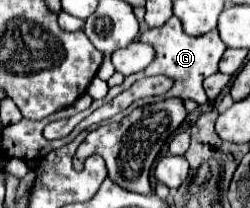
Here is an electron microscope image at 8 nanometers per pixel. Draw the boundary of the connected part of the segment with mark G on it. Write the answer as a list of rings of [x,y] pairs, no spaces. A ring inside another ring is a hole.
[[[172,16],[164,26],[160,26],[160,28],[148,28],[146,32],[142,32],[142,34],[140,34],[140,40],[146,42],[146,44],[150,44],[150,46],[156,50],[156,56],[154,56],[152,64],[148,64],[142,72],[136,72],[136,74],[128,76],[120,86],[110,88],[108,94],[106,94],[106,98],[94,100],[88,110],[84,110],[84,112],[80,112],[80,114],[76,114],[76,116],[72,116],[72,118],[66,118],[66,120],[50,122],[50,124],[44,128],[44,132],[72,132],[74,126],[76,126],[80,120],[84,120],[88,114],[92,114],[96,108],[100,108],[102,104],[110,102],[110,100],[112,100],[114,96],[118,96],[122,90],[128,90],[136,80],[140,80],[140,78],[144,78],[144,76],[154,76],[154,74],[166,74],[166,76],[174,78],[172,92],[168,92],[166,98],[180,98],[180,100],[192,98],[192,100],[196,100],[198,104],[208,102],[208,96],[206,96],[206,92],[204,92],[204,88],[202,88],[202,82],[204,82],[204,78],[208,78],[210,74],[218,72],[218,62],[220,62],[220,58],[222,58],[222,54],[224,54],[224,50],[226,50],[226,44],[220,40],[218,30],[212,30],[212,32],[202,34],[202,36],[190,36],[190,34],[186,34],[186,32],[182,30],[180,20],[178,20],[176,16]]]

